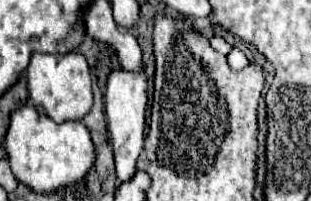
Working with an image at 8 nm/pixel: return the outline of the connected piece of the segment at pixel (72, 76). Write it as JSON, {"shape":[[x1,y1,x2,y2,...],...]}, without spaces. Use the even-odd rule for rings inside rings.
{"shape":[[77,52,69,54,33,54,27,68,29,98,41,114,47,114,57,124,67,120,83,120,91,110,91,74,85,56]]}

